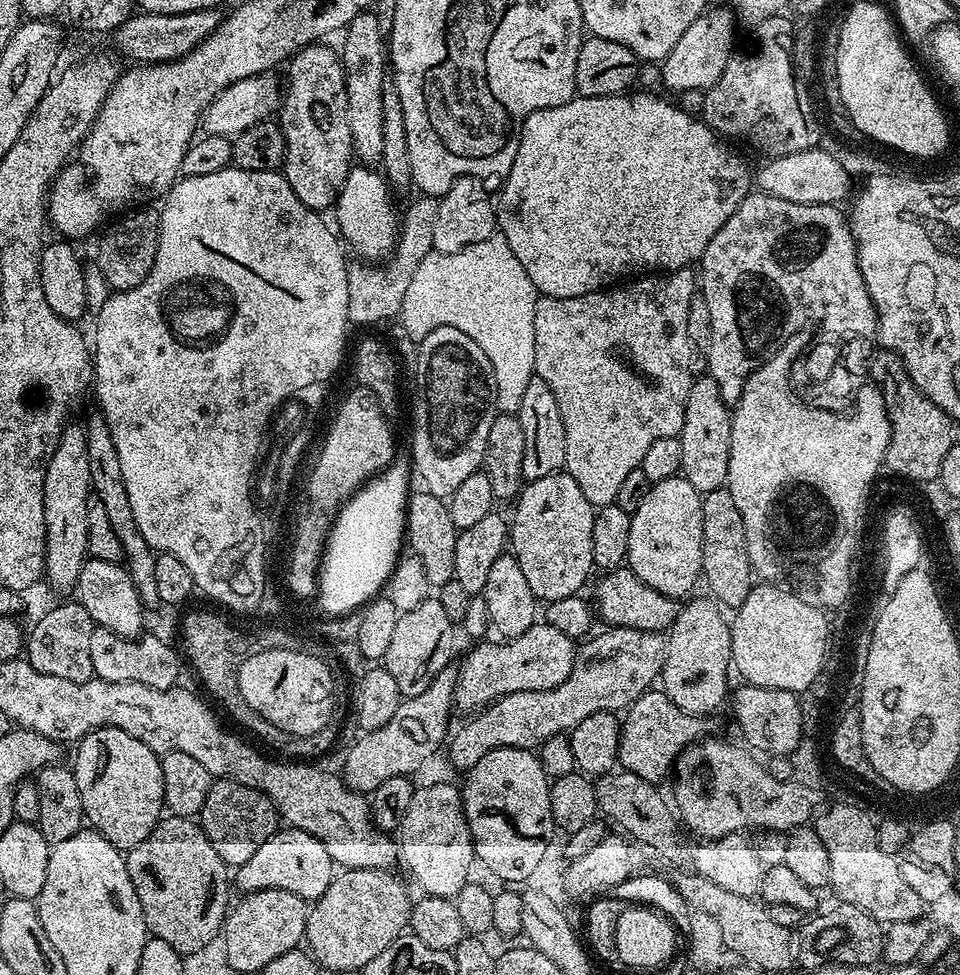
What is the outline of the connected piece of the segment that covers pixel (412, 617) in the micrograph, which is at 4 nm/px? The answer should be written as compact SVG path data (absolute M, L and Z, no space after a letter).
M439 598L426 599L422 606L414 606L414 610L400 614L398 626L394 626L394 639L386 650L382 667L390 670L394 682L398 682L401 697L422 694L432 679L453 663L452 628L454 622L446 618L446 610L442 610Z

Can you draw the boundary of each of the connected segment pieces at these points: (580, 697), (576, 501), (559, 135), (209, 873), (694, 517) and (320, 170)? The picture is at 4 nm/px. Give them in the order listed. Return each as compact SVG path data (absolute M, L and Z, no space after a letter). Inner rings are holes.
M609 627L604 631L608 632L597 631L579 645L566 682L550 690L501 696L487 708L479 709L471 718L465 719L468 721L457 732L455 729L451 733L446 744L453 766L467 770L484 755L490 754L490 750L499 748L539 749L552 736L571 733L582 718L590 718L590 714L627 710L642 693L649 691L664 669L665 637L659 632L633 628Z
M566 470L550 474L546 478L529 480L520 489L520 495L515 497L516 513L510 516L510 554L522 566L522 575L534 590L537 601L547 602L577 595L580 587L588 580L588 575L594 572L592 563L592 539L594 538L594 518L596 509L586 502L586 494L582 494L578 482L570 478Z
M635 92L618 96L577 94L562 106L534 110L534 114L530 114L522 126L518 154L514 154L514 166L510 166L507 176L503 177L504 189L500 192L500 202L498 200L495 205L496 223L499 235L503 236L510 250L514 250L514 258L522 262L522 270L530 274L530 282L534 282L540 296L578 298L609 287L613 283L612 276L624 276L627 272L667 274L695 265L706 246L710 246L710 238L714 238L714 234L722 230L726 218L730 218L730 214L734 214L734 210L738 210L738 206L750 195L754 184L753 169L748 169L747 162L738 153L731 152L724 145L727 143L703 119L684 113L673 101L671 104L660 96Z
M165 815L150 830L150 834L138 846L127 849L126 859L130 870L130 882L138 890L138 902L142 902L142 914L146 918L149 933L162 942L170 942L174 950L186 957L201 950L211 939L221 935L224 918L230 911L228 884L230 888L230 868L214 850L210 838L206 838L203 828L195 819L186 816Z
M683 475L672 476L649 487L646 498L642 498L642 506L632 513L630 522L630 546L628 547L627 567L646 586L654 586L664 596L684 598L688 591L695 586L696 580L701 579L702 573L702 506L701 493L690 486L690 482Z
M317 42L308 45L307 48L300 49L291 60L287 61L288 81L282 84L282 99L278 104L278 123L280 133L284 136L284 163L282 165L282 174L286 178L286 182L290 182L290 190L294 190L294 195L302 202L302 206L306 206L310 210L324 214L335 205L338 194L342 190L342 186L346 182L348 173L354 167L354 149L352 147L352 135L350 134L350 118L346 118L346 82L344 81L344 61L340 58L340 53L334 47L327 48L327 43Z

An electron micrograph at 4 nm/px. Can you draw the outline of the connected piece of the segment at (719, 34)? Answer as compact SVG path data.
M723 6L709 7L701 16L690 22L686 34L678 38L674 50L659 65L660 76L664 84L673 94L679 94L686 90L705 91L722 78L722 70L726 70L728 60L734 54L736 44L736 24L738 17L730 8Z

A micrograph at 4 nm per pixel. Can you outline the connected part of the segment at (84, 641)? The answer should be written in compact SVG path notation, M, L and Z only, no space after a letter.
M71 603L54 605L45 616L37 618L32 629L27 629L26 659L42 674L81 684L94 676L94 661L90 659L90 634L94 625L90 614L86 614L86 606Z

